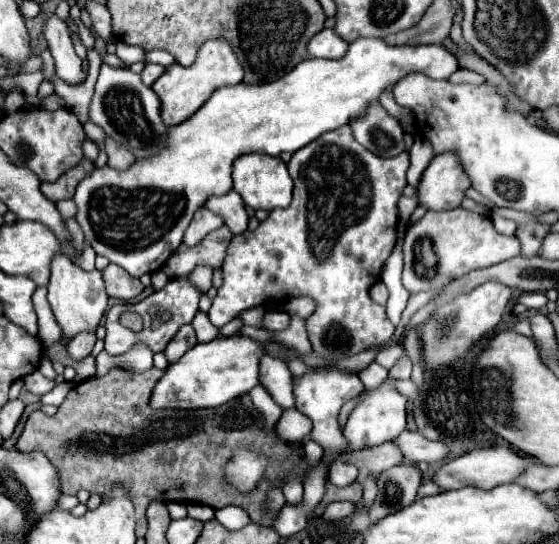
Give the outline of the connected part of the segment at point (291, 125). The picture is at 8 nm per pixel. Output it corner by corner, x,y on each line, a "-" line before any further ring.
359,38
349,44
347,54
339,60
311,58
299,62
295,70
269,84
239,82
235,86
219,88
191,118
167,130
165,146
153,158
137,158
129,170
117,170
111,166
95,168
77,184
73,196
77,204
75,220
85,234
85,246
91,246
97,256
105,256
109,262
125,268
135,278
161,270
167,258
183,242
183,234
193,218
193,212
201,208
209,196
221,196
233,188
231,164
237,156
249,152
263,152
271,156
279,156
281,152
293,154
311,140
319,138
323,132
341,128
351,118
361,116
369,102
377,100
389,84
393,86
409,72
421,72
429,78
441,80
449,78
457,68
457,58
447,52
443,44
387,46
381,38

